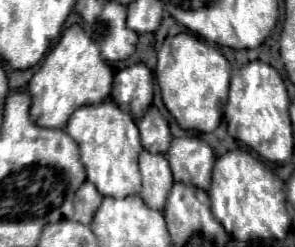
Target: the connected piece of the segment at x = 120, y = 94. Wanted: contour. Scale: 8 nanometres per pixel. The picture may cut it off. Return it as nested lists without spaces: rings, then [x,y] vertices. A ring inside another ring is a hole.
[[[133,64],[115,74],[111,98],[139,120],[153,100],[153,72],[145,64]]]

